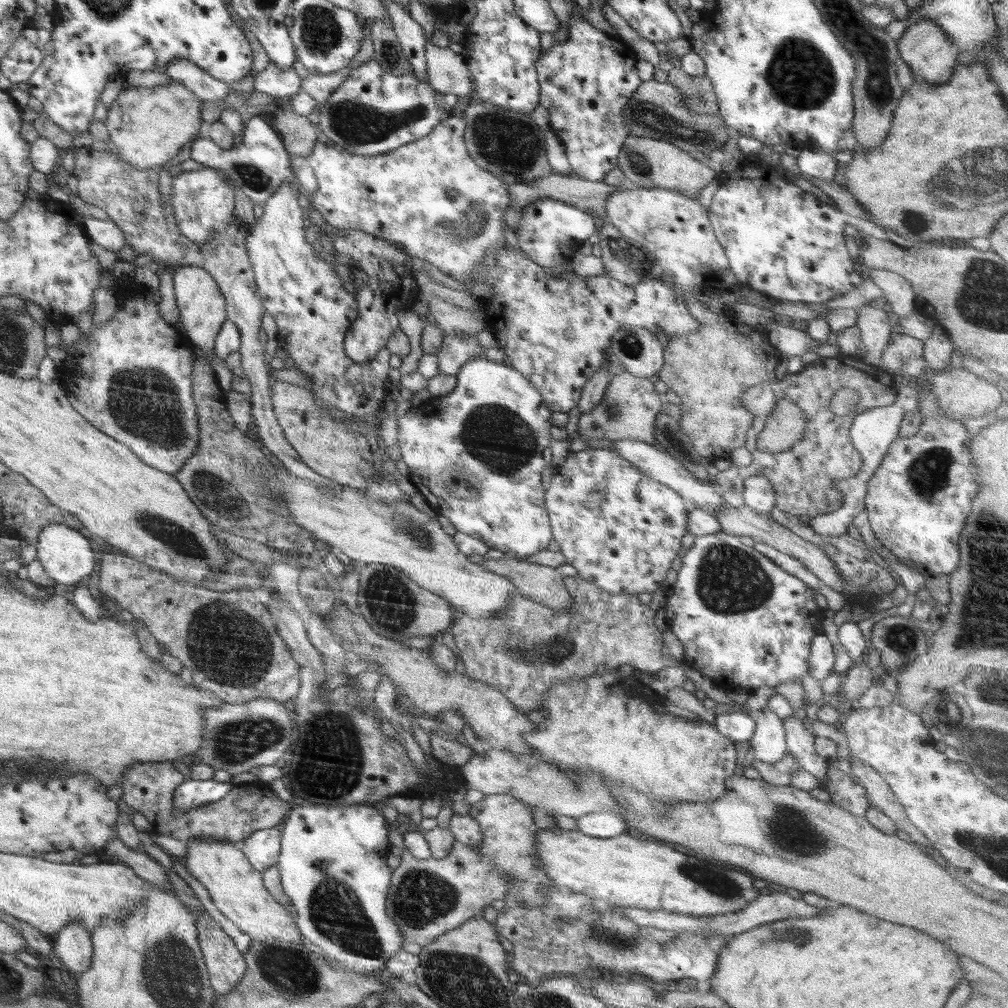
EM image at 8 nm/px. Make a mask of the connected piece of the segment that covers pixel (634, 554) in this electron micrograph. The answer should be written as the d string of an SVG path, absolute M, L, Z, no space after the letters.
M586 447L579 451L572 451L570 456L561 465L554 466L554 472L551 477L551 484L545 490L545 506L548 511L549 524L551 526L552 539L560 547L560 553L564 556L566 563L573 566L578 571L578 576L593 583L602 591L618 595L637 596L642 593L653 593L656 590L664 588L666 572L671 569L673 560L678 557L678 553L683 547L682 537L687 533L688 510L684 505L682 497L673 489L662 482L650 478L644 471L636 468L626 457L622 457L616 451L605 449L594 449Z

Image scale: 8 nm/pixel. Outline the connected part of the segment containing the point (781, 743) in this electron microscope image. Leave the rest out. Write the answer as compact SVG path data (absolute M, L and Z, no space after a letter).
M768 706L759 708L754 715L755 731L748 741L751 744L753 760L758 762L778 762L784 758L787 746L785 741L785 728L783 720Z

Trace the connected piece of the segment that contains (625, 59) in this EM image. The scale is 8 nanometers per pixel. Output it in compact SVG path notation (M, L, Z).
M576 11L568 19L568 30L568 40L542 52L538 60L539 105L548 110L551 130L564 145L573 174L591 182L603 181L606 174L618 166L618 155L630 134L621 115L626 102L642 82L637 70L639 58L632 46L598 30Z

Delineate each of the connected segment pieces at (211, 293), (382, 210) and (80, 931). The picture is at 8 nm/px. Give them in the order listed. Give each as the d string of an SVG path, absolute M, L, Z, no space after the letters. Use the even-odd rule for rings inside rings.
M184 266L177 268L173 273L174 290L177 306L180 310L180 321L186 329L186 338L196 344L206 356L206 360L212 366L215 380L225 394L231 391L230 382L232 382L232 371L221 359L214 353L214 340L218 332L226 322L227 314L225 311L225 298L220 292L217 282L204 270L198 266Z
M457 110L430 134L381 155L348 154L340 148L328 146L323 138L316 140L316 146L306 158L317 181L317 188L312 192L312 207L333 227L352 228L382 238L402 248L413 260L425 261L433 269L470 284L473 282L470 272L480 268L486 254L509 246L502 222L512 198L508 185L474 164L464 142L465 130L466 122Z
M71 921L57 933L58 937L52 947L55 964L65 964L64 968L78 978L93 960L93 940L90 939L92 934L84 927L82 921Z

